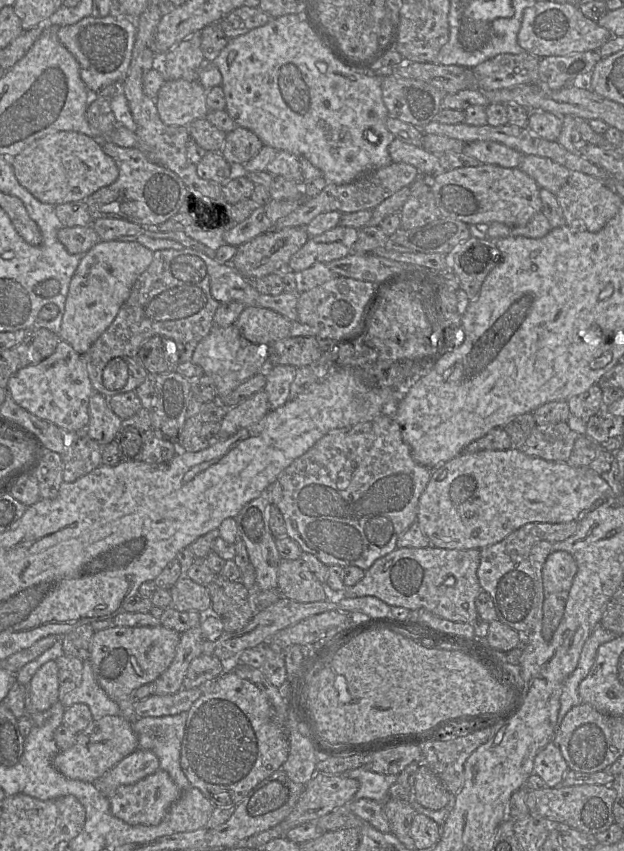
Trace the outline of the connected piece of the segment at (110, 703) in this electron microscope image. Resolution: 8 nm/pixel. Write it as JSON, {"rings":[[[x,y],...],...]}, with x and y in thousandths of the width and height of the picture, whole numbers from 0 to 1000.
{"rings":[[[143,774],[133,777],[133,792],[127,806],[95,823],[107,832],[122,826],[138,827],[151,846],[168,841],[192,840],[189,827],[159,806]]]}

